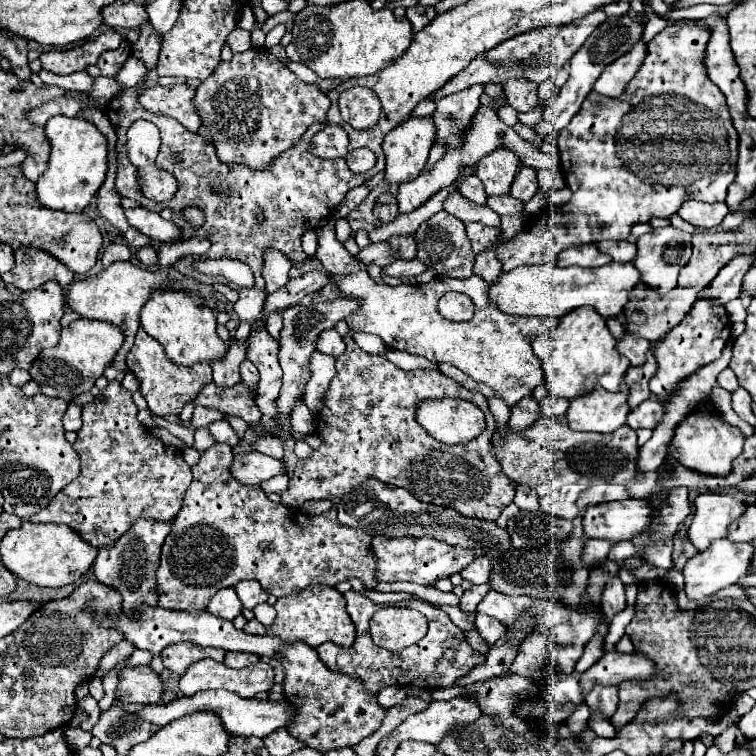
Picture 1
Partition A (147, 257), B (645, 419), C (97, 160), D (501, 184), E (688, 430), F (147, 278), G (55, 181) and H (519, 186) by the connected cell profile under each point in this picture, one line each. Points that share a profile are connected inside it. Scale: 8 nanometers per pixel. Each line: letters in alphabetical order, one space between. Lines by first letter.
A
B
C G
D
E
F
H

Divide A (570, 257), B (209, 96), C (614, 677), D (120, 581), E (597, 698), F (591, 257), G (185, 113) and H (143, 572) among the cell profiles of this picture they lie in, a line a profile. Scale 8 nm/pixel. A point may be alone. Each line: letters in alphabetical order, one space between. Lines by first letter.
A F
B
C
D H
E
G

